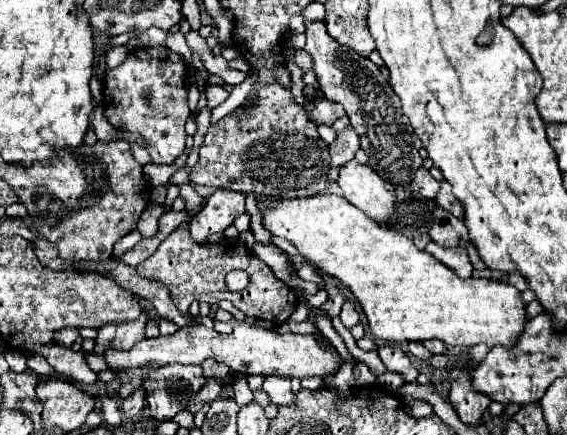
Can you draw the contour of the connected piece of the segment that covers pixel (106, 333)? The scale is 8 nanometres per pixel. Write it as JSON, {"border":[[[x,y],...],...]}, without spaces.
{"border":[[[141,313],[141,317],[137,321],[99,327],[93,353],[103,355],[105,349],[131,349],[137,341],[143,339],[145,323],[147,323],[147,317],[145,317],[145,313]]]}

